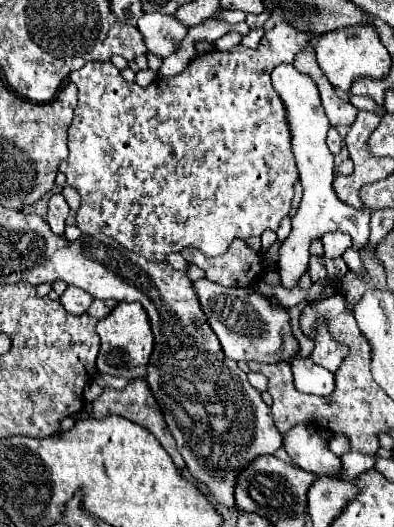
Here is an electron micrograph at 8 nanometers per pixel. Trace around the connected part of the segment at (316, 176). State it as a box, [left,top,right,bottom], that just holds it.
[272,63,372,289]

